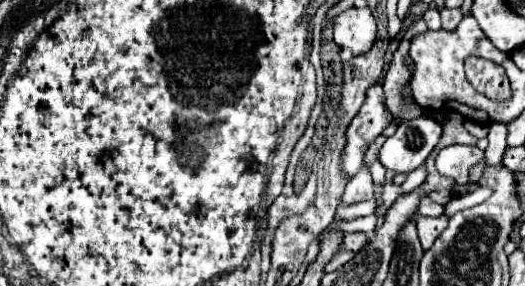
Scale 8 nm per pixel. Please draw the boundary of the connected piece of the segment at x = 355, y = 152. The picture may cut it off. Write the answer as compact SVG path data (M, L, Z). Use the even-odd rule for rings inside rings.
M374 84L366 92L362 108L346 128L346 146L340 154L344 178L354 178L354 174L358 174L368 146L390 126L390 122L392 114L384 104L384 90L380 84Z

